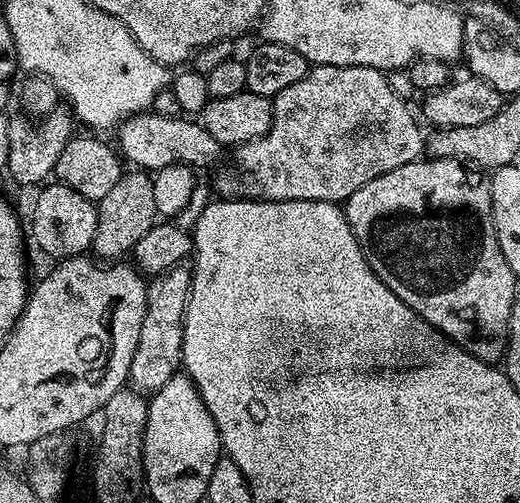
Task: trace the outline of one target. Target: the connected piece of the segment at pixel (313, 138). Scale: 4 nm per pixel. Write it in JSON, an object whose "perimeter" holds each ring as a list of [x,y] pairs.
{"perimeter":[[[312,65],[308,69],[306,76],[301,80],[297,80],[297,84],[293,84],[290,88],[285,88],[280,94],[276,94],[272,103],[271,111],[273,112],[273,120],[269,132],[265,132],[265,136],[261,136],[252,142],[246,142],[240,146],[234,147],[235,154],[235,170],[223,170],[215,178],[215,186],[220,190],[220,195],[226,196],[228,199],[235,200],[262,200],[264,202],[288,202],[289,200],[317,200],[318,202],[334,202],[336,204],[346,203],[349,196],[353,196],[353,192],[357,192],[357,188],[361,188],[365,184],[369,184],[369,180],[373,180],[377,176],[381,176],[385,172],[393,172],[393,168],[401,168],[401,164],[409,164],[410,162],[420,161],[421,155],[425,150],[425,134],[419,131],[419,126],[415,123],[415,118],[411,115],[411,110],[405,103],[399,99],[397,91],[391,87],[391,82],[386,73],[373,68],[365,68],[364,66],[316,66]]]}

